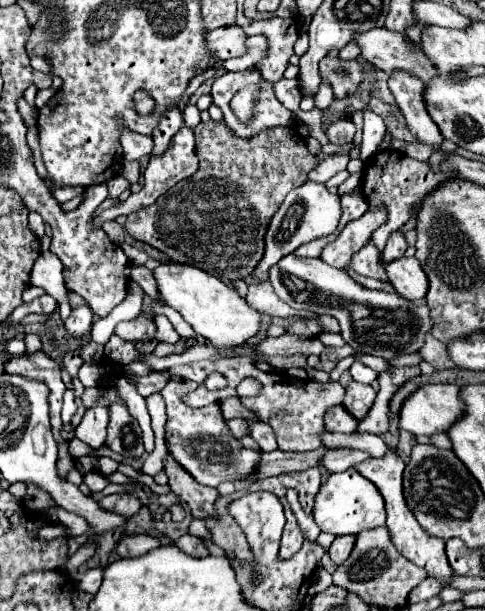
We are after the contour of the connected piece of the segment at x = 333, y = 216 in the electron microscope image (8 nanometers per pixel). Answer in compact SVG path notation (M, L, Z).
M305 182L303 186L291 190L291 194L285 198L285 202L281 204L281 208L275 212L269 228L267 228L267 236L265 236L265 256L263 260L257 264L255 272L251 274L249 280L267 280L267 272L273 264L277 264L283 256L295 252L301 244L331 234L337 228L337 222L341 218L341 198L337 194L331 194L329 188L325 184L319 182Z

